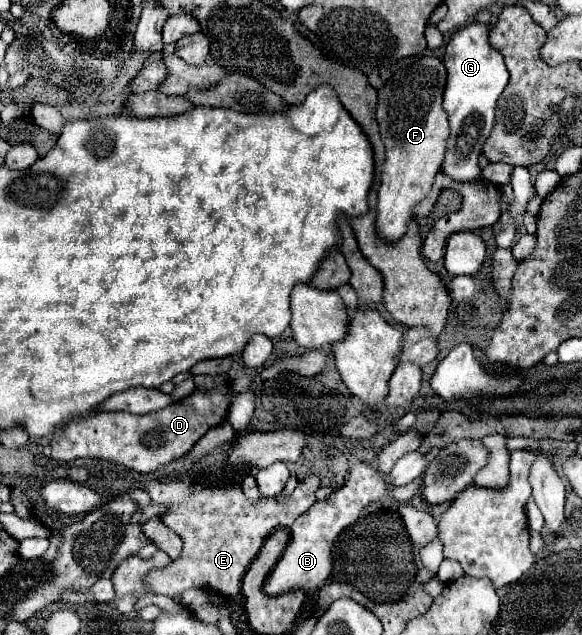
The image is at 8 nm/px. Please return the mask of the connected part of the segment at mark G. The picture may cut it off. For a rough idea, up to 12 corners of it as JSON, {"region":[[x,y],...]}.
{"region":[[488,25],[444,51],[450,137],[442,173],[478,181],[508,69]]}

